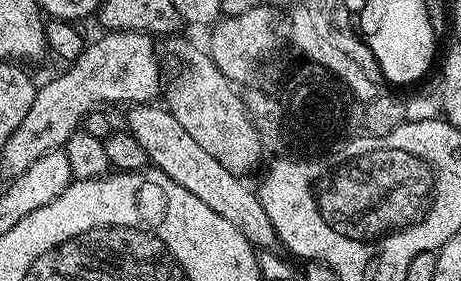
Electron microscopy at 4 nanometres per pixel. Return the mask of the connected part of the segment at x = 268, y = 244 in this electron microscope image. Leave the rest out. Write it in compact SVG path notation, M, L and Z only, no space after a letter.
M145 102L128 106L127 123L125 123L126 130L130 131L133 137L137 137L137 141L141 141L141 149L145 149L150 166L165 173L173 181L177 181L181 189L189 189L193 197L201 197L201 201L205 201L205 205L209 205L213 213L221 213L221 217L225 217L225 221L229 221L233 229L243 234L251 242L252 247L274 248L277 240L273 221L269 221L258 194L252 188L250 191L242 183L244 180L240 176L225 169L225 165L217 161L217 157L205 153L205 149L201 149L201 145L197 145L197 141L193 141L193 137L185 133L177 117L173 117L173 113L168 111L166 106L151 106L155 105Z

